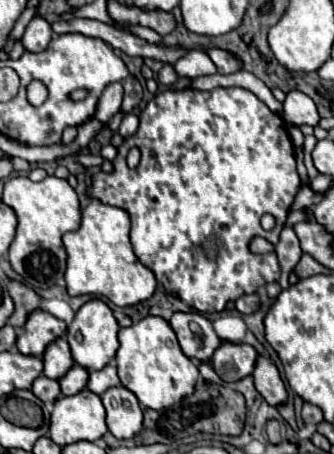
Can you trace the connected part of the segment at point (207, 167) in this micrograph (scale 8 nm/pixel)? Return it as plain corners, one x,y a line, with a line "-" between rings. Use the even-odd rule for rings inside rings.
186,87
158,93
140,113
138,131
126,137
118,147
118,155
112,165
112,173
100,171
92,175
88,197
98,199
104,205
120,207
130,215
130,241
134,253
140,263
156,275
166,293
180,297
200,313
220,313
228,301
256,293
258,287
266,283
280,281
280,263
276,253
256,255
250,251
250,241
254,237
264,237
272,245
278,243
278,235
302,181
296,171
294,145
284,119
270,111
254,93
240,87
220,87
214,91
196,91
-
132,147
138,147
142,153
136,169
126,165
126,153
-
264,213
274,215
278,229
266,233
260,227
260,217

